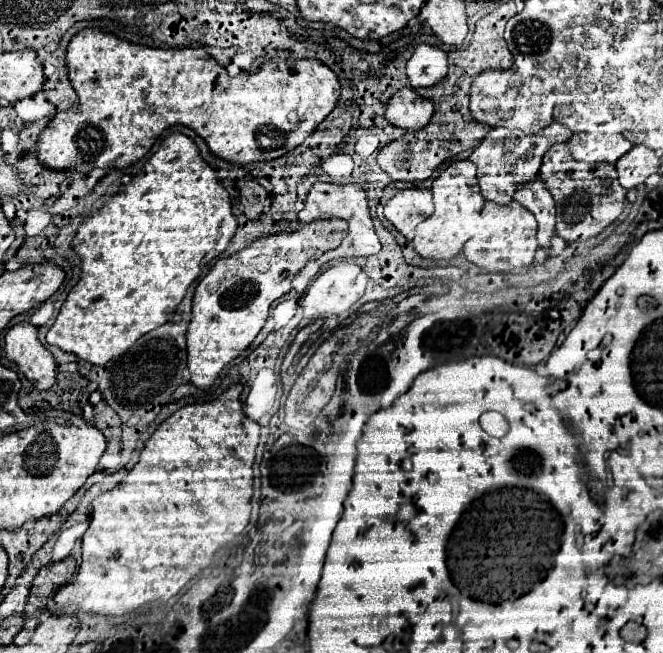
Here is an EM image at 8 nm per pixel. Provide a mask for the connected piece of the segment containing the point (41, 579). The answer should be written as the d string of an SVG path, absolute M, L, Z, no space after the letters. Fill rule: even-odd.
M67 557L59 563L51 563L45 565L37 577L33 579L33 585L55 585L57 589L63 587L71 577L75 575L75 559Z

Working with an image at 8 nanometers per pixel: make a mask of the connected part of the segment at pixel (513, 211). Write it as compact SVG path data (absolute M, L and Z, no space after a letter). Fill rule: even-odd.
M487 201L481 213L485 213L485 219L481 221L481 229L463 247L465 259L491 273L505 273L515 267L533 265L535 251L539 249L535 239L537 221L533 213L529 213L523 205L517 205L517 201L511 201L509 205L497 205Z

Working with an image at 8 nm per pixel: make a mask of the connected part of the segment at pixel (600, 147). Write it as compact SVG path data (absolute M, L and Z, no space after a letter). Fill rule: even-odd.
M573 133L567 141L567 151L575 161L583 161L587 165L595 163L615 163L621 155L625 155L633 143L615 135L595 135L595 133Z

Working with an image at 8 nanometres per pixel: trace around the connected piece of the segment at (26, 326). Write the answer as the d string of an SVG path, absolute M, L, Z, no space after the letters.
M23 321L11 327L5 335L7 359L17 363L21 373L37 387L49 389L57 377L57 363L53 355L41 345L37 327Z

